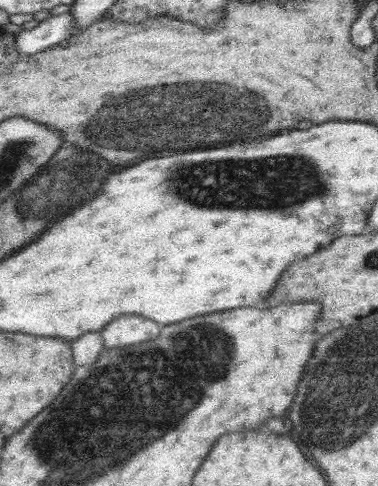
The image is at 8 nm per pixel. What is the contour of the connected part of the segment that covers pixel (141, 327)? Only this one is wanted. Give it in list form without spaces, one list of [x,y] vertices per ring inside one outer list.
[[[126,314],[112,321],[101,333],[106,339],[108,348],[126,348],[154,340],[159,335],[160,329],[161,325],[144,316]]]

